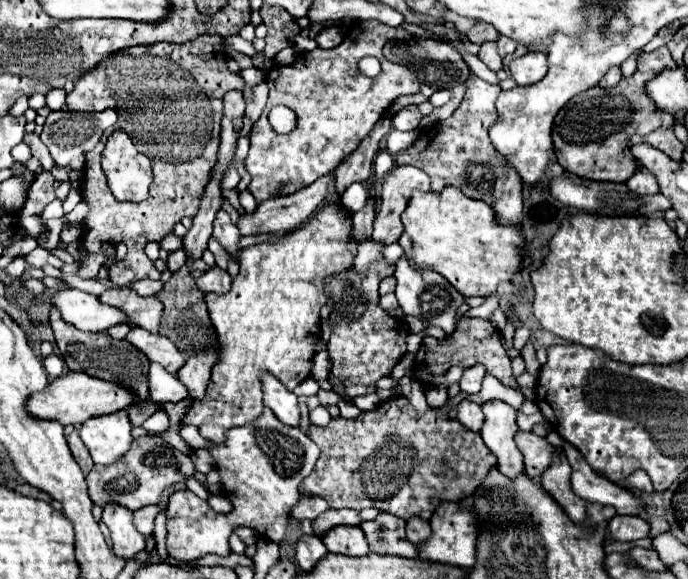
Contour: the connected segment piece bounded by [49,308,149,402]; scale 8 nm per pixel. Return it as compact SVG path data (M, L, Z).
M59 310L49 312L49 324L55 332L55 342L59 352L63 354L69 370L73 372L85 372L89 376L117 382L137 394L137 402L143 402L149 398L149 388L147 388L147 372L149 372L149 360L143 352L139 352L131 342L127 340L115 340L107 332L83 332L69 322L61 318Z

